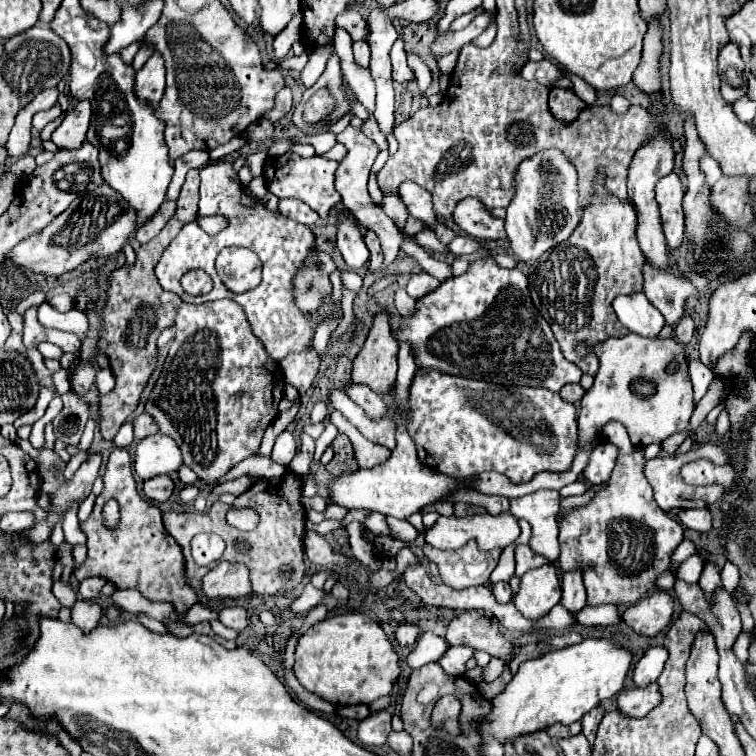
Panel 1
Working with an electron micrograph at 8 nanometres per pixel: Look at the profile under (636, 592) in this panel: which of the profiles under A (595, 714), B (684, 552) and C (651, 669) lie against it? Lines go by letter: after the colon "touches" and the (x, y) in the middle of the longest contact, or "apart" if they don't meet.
A: apart
B: touches (672, 552)
C: apart

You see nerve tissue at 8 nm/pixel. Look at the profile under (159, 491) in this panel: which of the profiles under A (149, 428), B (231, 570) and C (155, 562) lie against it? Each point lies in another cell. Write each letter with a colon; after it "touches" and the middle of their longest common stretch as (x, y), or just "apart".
A: apart
B: apart
C: touches (148, 500)

